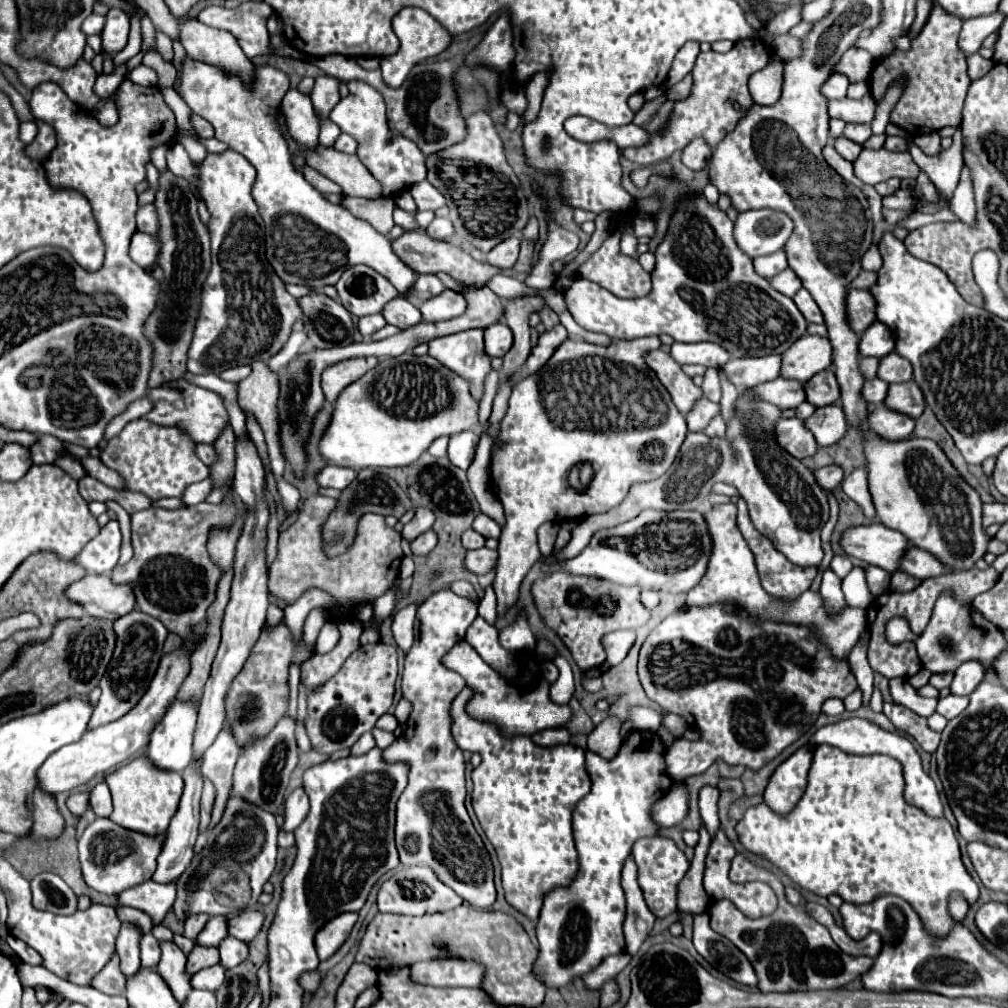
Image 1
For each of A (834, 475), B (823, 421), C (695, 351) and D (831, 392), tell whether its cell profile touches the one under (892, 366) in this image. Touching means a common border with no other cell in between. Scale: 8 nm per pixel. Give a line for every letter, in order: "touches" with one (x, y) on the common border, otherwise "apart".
A: apart
B: apart
C: apart
D: apart

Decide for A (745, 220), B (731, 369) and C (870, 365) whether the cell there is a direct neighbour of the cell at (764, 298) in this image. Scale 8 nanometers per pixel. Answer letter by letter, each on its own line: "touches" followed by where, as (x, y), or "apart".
A: touches (737, 244)
B: touches (755, 356)
C: apart

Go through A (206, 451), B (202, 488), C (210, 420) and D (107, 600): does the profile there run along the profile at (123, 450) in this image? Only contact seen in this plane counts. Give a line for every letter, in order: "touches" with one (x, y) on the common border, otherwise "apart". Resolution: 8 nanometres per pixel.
A: touches (198, 457)
B: touches (190, 484)
C: touches (171, 426)
D: apart

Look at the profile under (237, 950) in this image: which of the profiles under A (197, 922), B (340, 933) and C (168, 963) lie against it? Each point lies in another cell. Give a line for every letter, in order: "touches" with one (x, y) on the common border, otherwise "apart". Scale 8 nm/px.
A: apart
B: apart
C: apart

